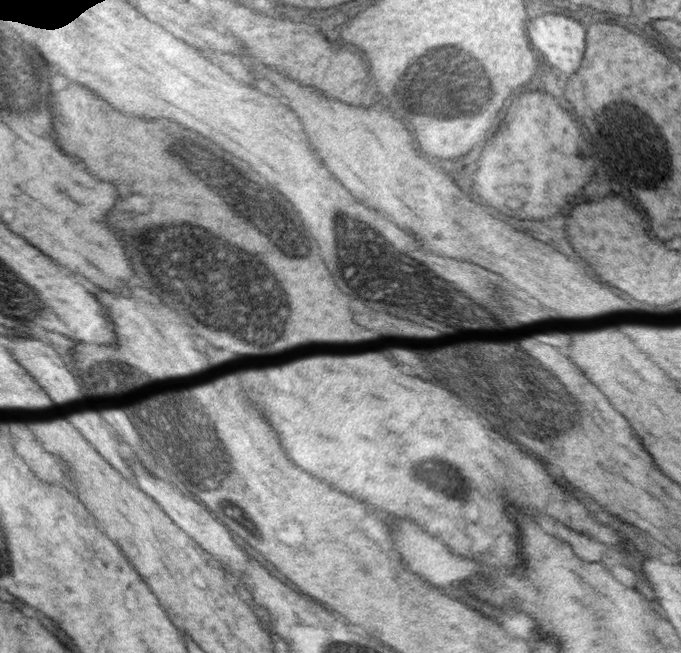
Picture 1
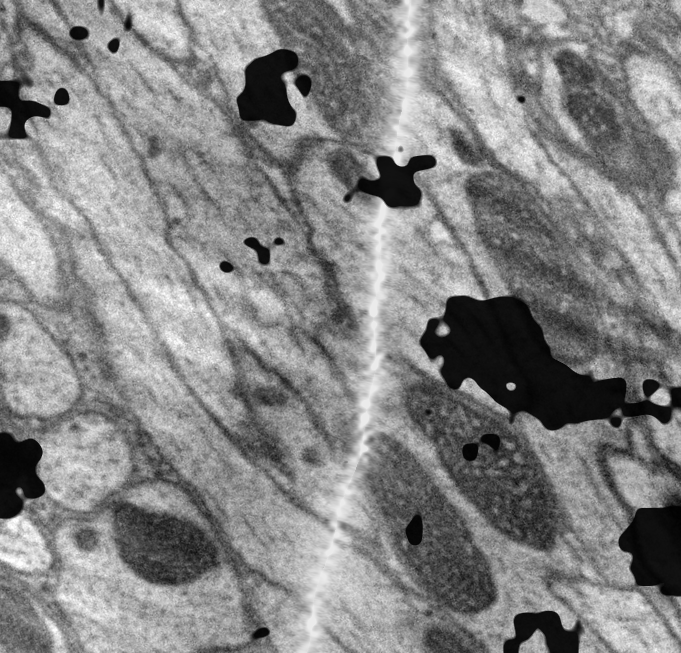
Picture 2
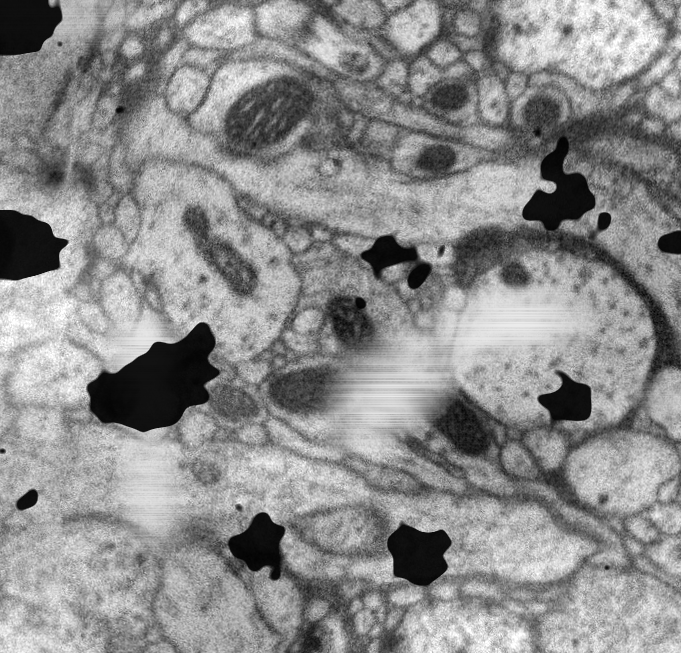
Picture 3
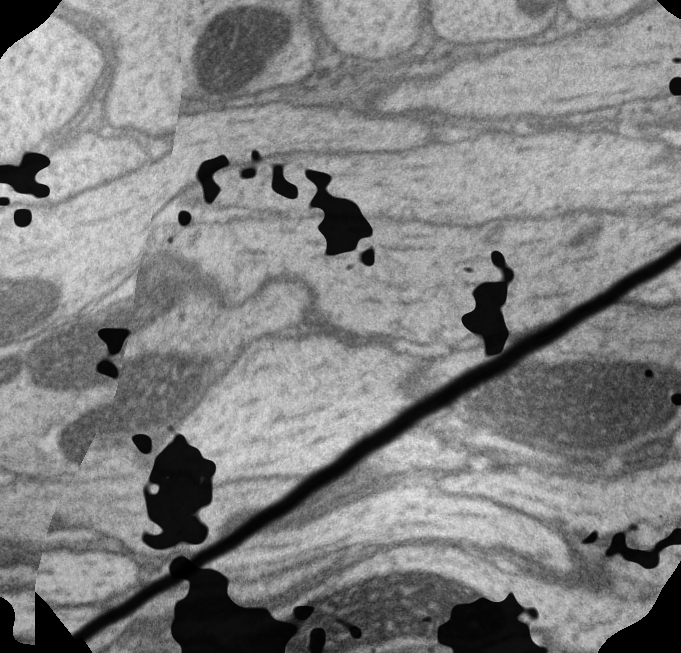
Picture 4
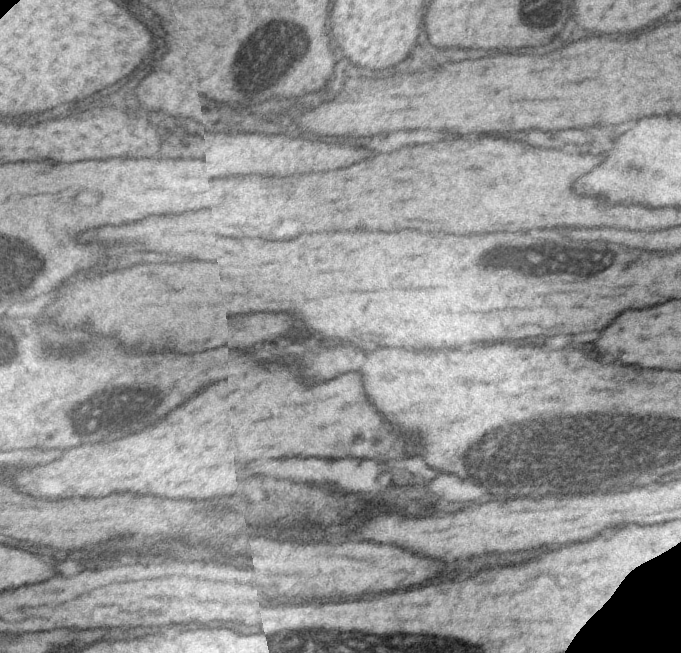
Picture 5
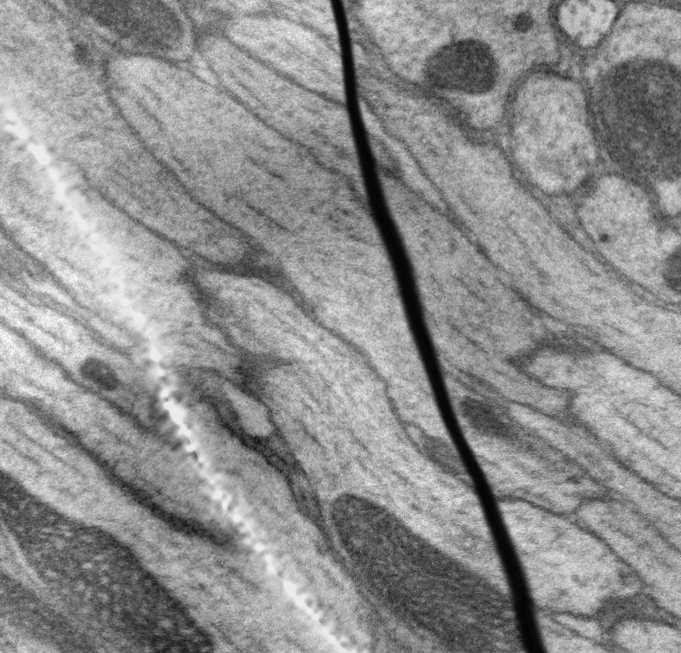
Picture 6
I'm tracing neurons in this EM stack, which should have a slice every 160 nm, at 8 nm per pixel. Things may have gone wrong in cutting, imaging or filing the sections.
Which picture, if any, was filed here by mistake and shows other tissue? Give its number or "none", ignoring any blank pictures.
3

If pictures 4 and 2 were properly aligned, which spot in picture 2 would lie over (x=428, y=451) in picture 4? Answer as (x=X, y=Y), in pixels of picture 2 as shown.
(x=454, y=154)

